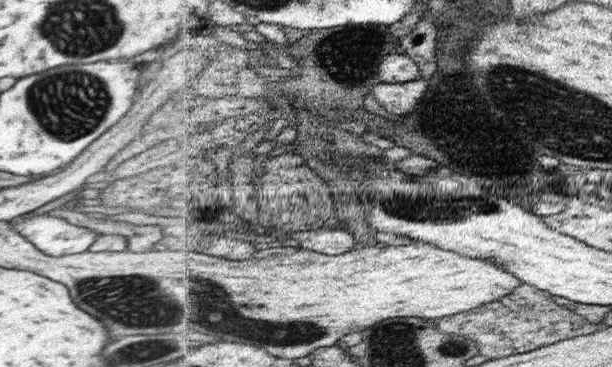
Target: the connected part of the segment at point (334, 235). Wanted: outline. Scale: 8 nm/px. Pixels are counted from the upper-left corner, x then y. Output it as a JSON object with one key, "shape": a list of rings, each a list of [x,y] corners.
{"shape":[[[328,230],[328,232],[304,232],[298,234],[304,248],[338,256],[353,251],[356,236],[348,230]]]}

